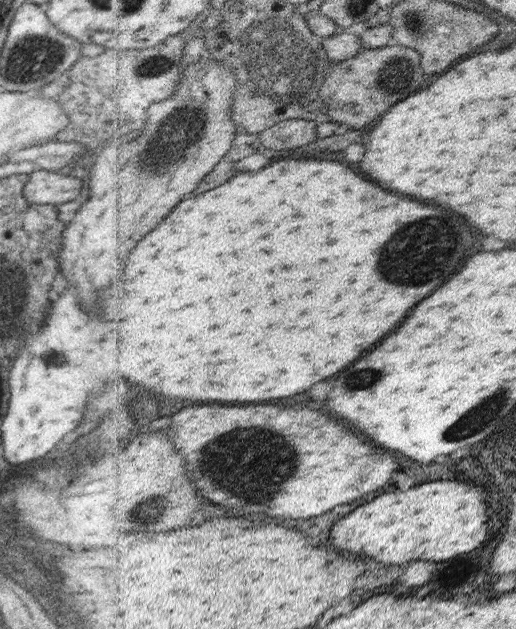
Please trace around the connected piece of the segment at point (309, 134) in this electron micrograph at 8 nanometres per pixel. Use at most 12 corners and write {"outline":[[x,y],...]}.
{"outline":[[284,120],[261,134],[268,149],[309,146],[318,122]]}

